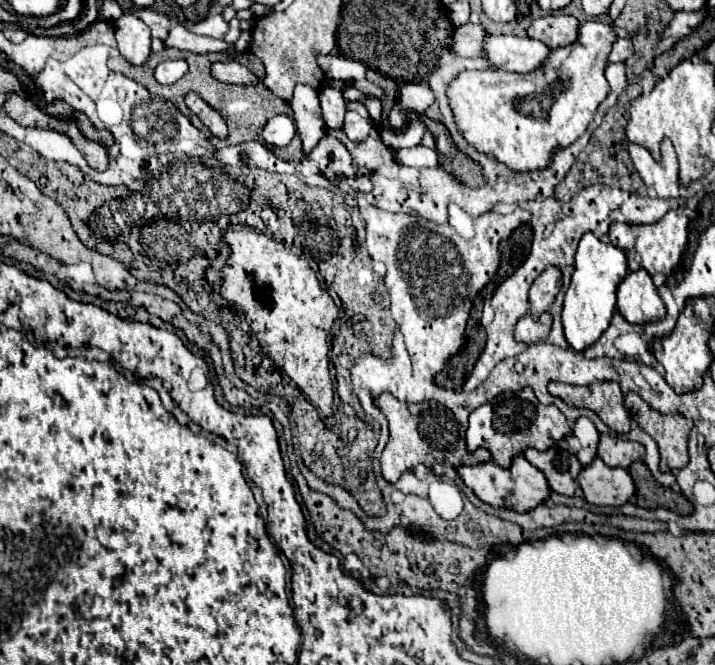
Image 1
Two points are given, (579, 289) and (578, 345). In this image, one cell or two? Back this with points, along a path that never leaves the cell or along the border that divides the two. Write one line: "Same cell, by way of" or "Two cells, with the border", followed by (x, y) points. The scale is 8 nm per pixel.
Same cell, by way of (579, 302), (571, 320)

